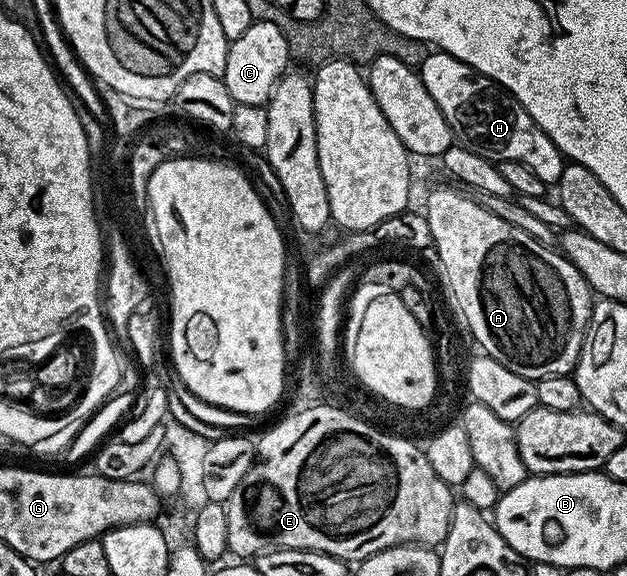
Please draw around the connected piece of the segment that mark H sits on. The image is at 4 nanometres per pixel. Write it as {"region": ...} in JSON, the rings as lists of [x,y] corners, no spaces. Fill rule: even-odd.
{"region":[[[439,49],[429,53],[418,70],[422,85],[426,85],[426,93],[434,97],[434,105],[442,109],[442,117],[446,117],[453,136],[461,144],[497,164],[518,161],[526,165],[526,169],[534,169],[534,174],[542,177],[544,183],[559,184],[566,156],[533,121],[527,109],[499,83],[479,75],[468,63],[458,61],[458,57]]]}

